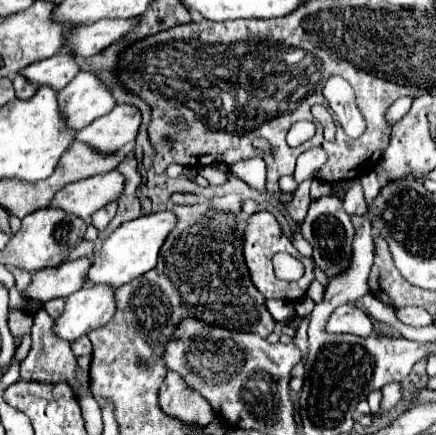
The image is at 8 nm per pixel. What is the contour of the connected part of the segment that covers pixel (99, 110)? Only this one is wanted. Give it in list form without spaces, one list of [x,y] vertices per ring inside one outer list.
[[[79,72],[63,90],[57,92],[65,124],[71,130],[81,130],[93,120],[109,114],[115,106],[111,92],[91,74]]]

